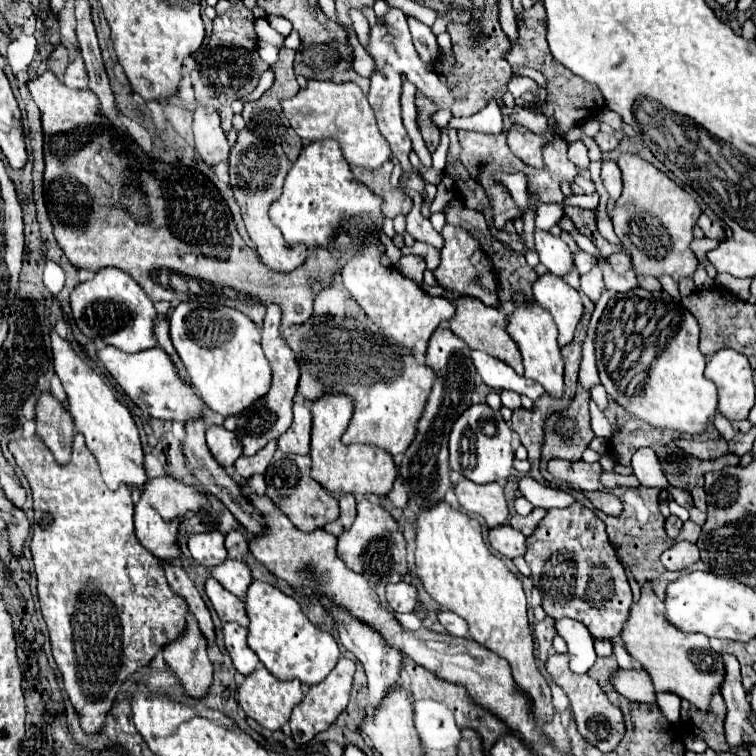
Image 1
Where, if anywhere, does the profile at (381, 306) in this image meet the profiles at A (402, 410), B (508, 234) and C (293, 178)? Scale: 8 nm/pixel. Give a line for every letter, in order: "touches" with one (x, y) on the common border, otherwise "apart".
A: touches (382, 333)
B: apart
C: touches (366, 245)

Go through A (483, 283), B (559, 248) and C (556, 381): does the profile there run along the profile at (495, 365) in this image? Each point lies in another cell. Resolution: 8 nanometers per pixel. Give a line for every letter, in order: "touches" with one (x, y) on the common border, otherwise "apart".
A: apart
B: apart
C: touches (536, 382)

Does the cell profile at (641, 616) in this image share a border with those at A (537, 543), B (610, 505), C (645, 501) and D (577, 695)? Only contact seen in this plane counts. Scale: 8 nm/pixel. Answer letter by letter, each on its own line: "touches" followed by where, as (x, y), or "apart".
A: touches (626, 619)
B: apart
C: touches (652, 590)
D: apart

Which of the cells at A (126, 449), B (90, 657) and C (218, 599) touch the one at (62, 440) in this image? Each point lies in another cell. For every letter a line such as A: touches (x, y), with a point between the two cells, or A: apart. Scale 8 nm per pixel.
A: touches (71, 416)
B: touches (52, 453)
C: apart

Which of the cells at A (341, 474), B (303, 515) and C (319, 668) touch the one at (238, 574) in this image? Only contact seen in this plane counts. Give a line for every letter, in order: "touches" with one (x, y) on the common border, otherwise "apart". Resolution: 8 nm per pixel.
A: apart
B: apart
C: touches (247, 590)

